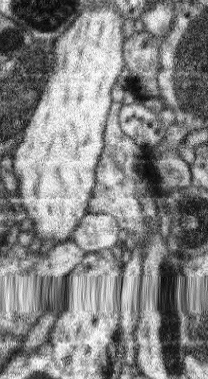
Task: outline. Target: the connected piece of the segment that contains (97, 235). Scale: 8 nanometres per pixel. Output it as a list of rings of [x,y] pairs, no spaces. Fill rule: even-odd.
[[[90,213],[86,215],[72,240],[82,245],[89,253],[98,252],[104,249],[111,249],[114,246],[123,245],[122,229],[117,216],[108,213]]]

